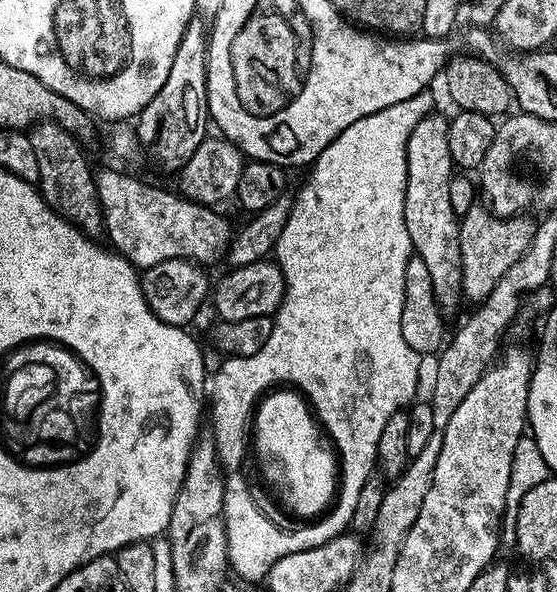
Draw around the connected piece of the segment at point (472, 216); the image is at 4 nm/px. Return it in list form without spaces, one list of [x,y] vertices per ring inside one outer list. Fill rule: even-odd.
[[[484,204],[470,207],[460,218],[461,291],[466,302],[480,303],[491,295],[503,275],[519,262],[532,243],[535,221],[532,216],[497,217]]]

